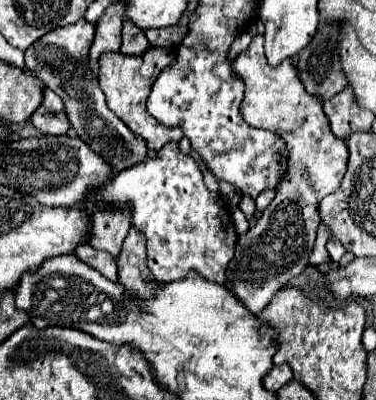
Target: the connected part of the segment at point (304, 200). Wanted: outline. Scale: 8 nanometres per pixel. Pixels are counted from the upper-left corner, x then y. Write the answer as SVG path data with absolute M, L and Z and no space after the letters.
M257 36L233 62L235 72L245 82L241 114L249 126L275 132L287 144L289 158L287 170L275 188L273 202L257 224L237 238L235 256L227 266L227 286L251 314L261 312L275 292L287 286L289 280L299 276L309 264L319 226L319 202L341 186L349 160L347 140L331 134L331 126L323 114L323 100L303 90L303 82L299 82L299 74L295 74L295 60L269 66L263 42L265 38Z

